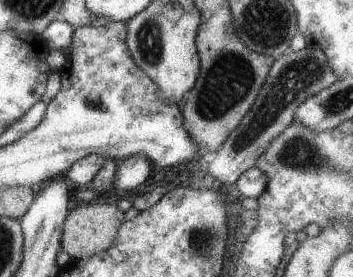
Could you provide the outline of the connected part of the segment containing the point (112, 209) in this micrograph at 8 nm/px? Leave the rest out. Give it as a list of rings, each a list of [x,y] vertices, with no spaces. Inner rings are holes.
[[[76,202],[73,210],[64,220],[61,248],[72,260],[92,257],[105,252],[114,242],[120,224],[125,220],[124,212],[116,204],[95,202],[95,204]]]

